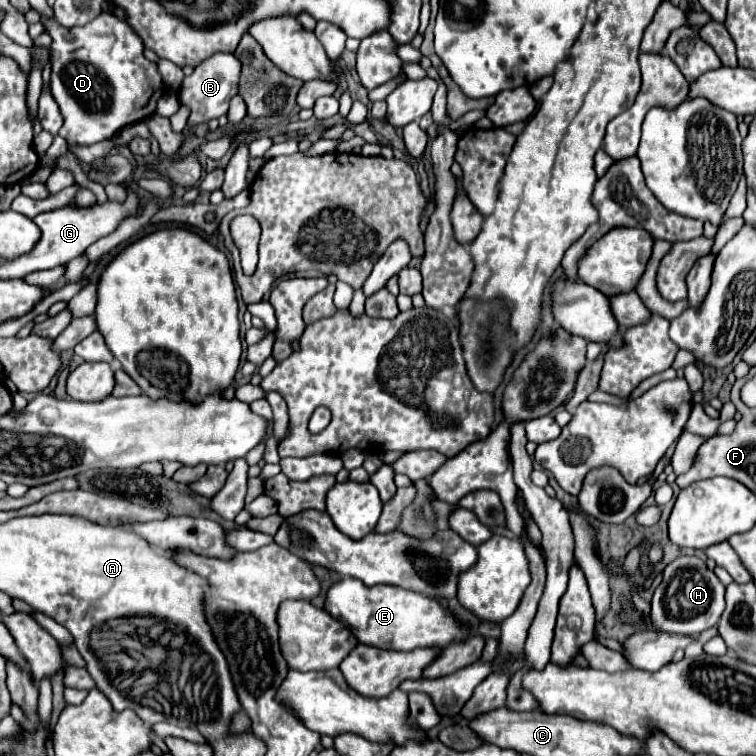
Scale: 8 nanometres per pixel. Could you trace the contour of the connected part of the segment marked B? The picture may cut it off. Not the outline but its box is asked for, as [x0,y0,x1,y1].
[180,53,242,127]

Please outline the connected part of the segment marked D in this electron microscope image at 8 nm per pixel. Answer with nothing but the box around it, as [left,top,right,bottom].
[42,13,164,157]

